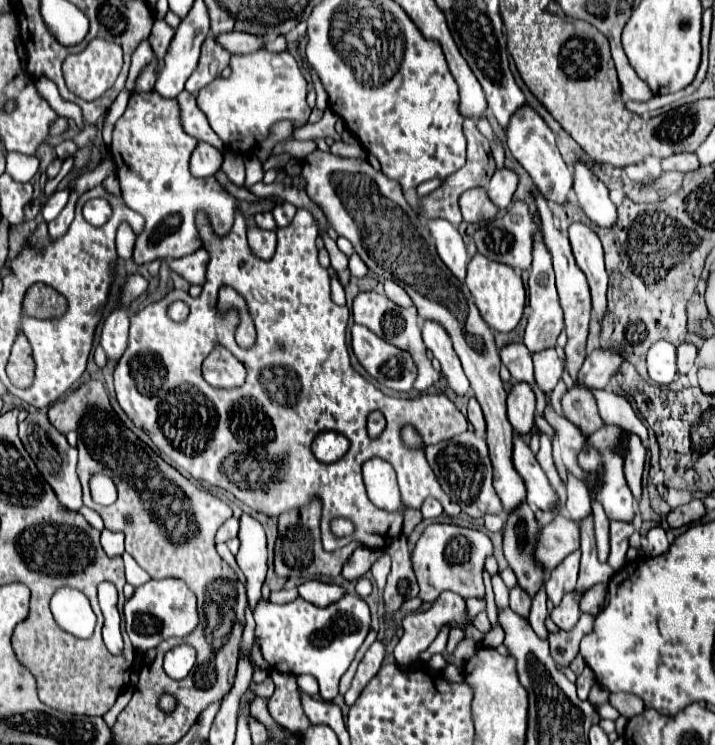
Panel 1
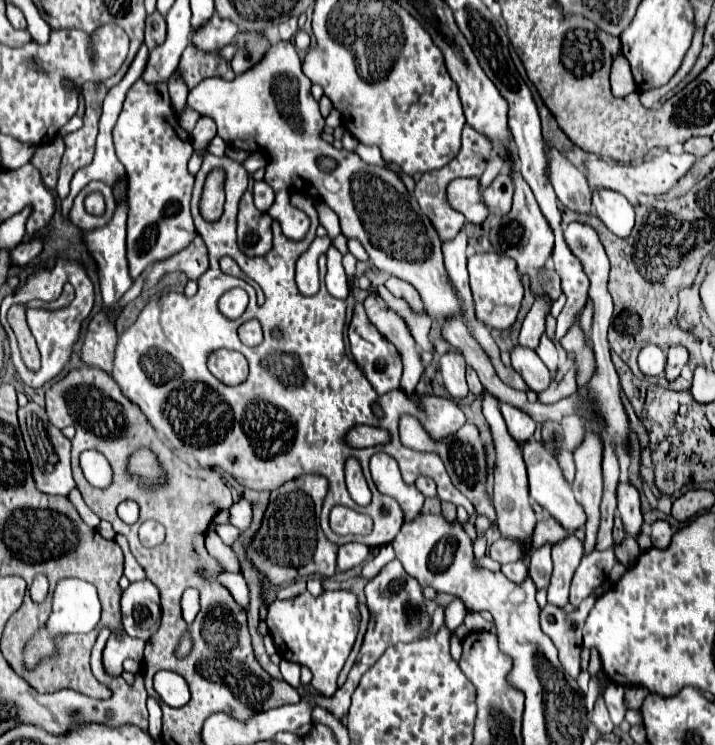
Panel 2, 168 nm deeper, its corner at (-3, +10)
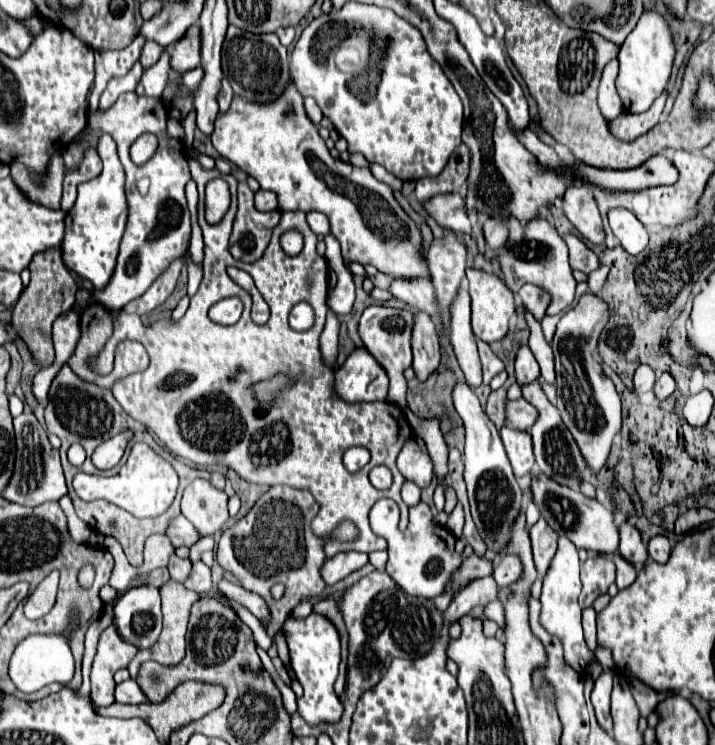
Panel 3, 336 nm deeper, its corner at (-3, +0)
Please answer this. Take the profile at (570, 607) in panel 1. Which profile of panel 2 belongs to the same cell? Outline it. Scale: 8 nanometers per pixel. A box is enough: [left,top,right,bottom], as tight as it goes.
[570,548,616,606]

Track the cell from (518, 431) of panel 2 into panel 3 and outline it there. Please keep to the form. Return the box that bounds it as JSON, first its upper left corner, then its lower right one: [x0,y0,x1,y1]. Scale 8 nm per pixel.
[500,426,534,478]

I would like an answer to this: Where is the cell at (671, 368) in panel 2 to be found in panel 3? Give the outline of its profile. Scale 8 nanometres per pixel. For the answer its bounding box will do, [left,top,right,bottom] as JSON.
[654,372,676,400]

